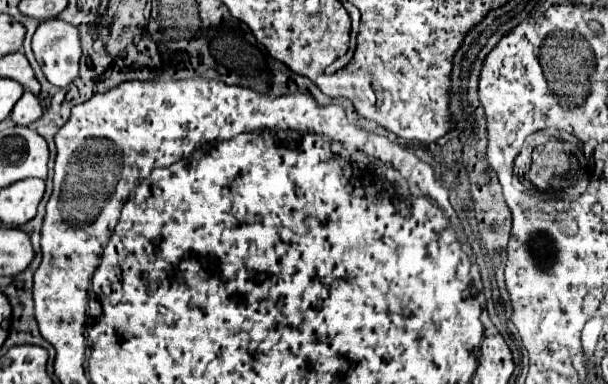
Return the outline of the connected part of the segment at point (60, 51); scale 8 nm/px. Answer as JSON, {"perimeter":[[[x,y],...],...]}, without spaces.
{"perimeter":[[[59,18],[45,20],[33,36],[33,52],[45,78],[53,86],[67,86],[79,72],[79,30]]]}

